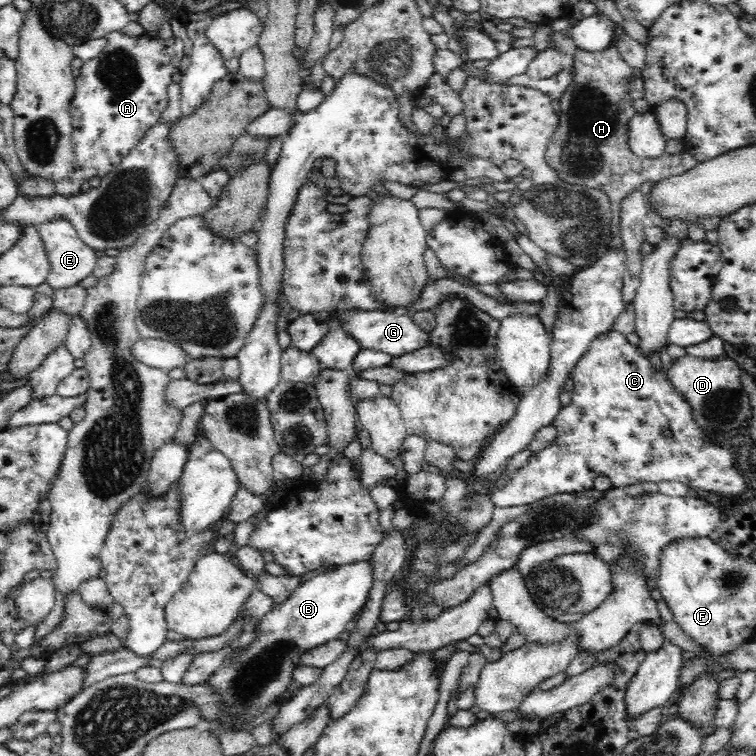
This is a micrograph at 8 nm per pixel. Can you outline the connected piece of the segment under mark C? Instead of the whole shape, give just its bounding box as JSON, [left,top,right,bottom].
[488,329,748,506]

